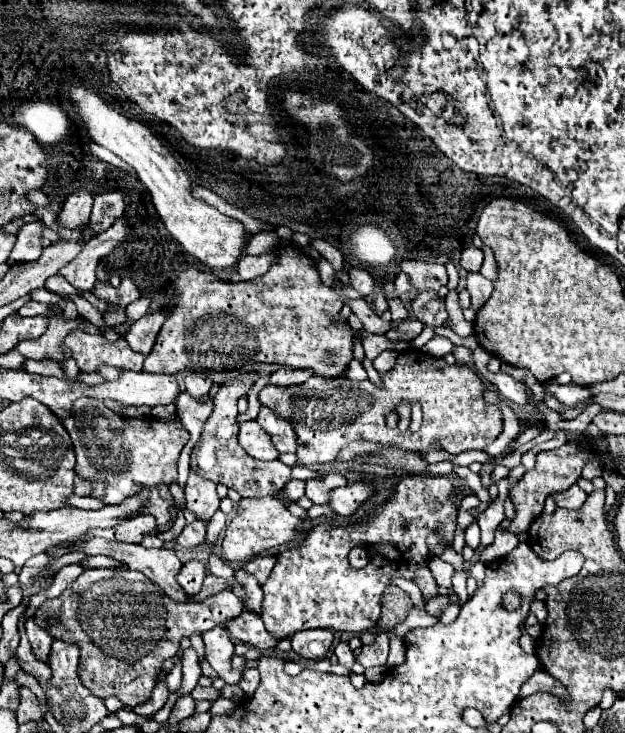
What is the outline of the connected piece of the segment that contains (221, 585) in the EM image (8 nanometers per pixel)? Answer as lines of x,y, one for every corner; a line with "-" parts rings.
208,574
203,582
201,594
197,594
197,596
190,596
188,602
201,601
203,598
207,598
207,596
213,596
213,594
217,594
217,592
221,592
225,589
230,589
227,581
212,574

